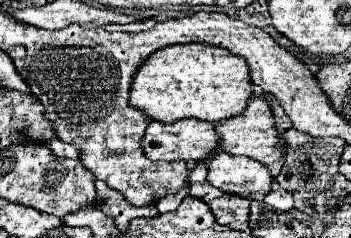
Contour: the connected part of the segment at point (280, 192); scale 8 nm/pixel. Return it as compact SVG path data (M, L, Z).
M278 181L272 183L272 189L270 189L270 193L266 193L266 197L264 197L262 203L264 203L266 207L274 207L274 209L278 209L278 211L288 211L288 209L294 207L292 193L284 191Z

